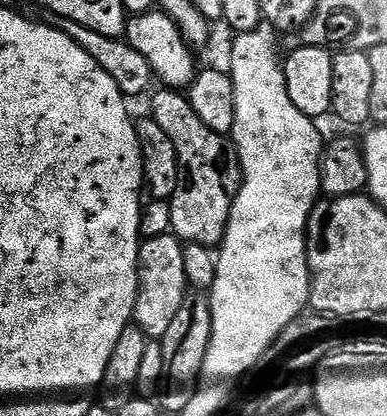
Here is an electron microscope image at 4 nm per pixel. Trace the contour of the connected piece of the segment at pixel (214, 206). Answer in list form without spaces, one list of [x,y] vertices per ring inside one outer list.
[[[159,89],[159,92],[157,91],[150,96],[152,99],[149,115],[157,121],[157,125],[161,125],[161,129],[165,129],[165,133],[169,133],[169,141],[173,141],[173,149],[177,149],[179,158],[179,184],[169,201],[172,213],[170,230],[175,238],[184,244],[195,244],[210,249],[218,248],[222,244],[224,233],[227,232],[227,222],[236,203],[235,198],[239,187],[243,183],[243,165],[239,162],[239,153],[226,134],[209,129],[209,125],[205,125],[205,121],[197,117],[190,98],[182,90]]]

